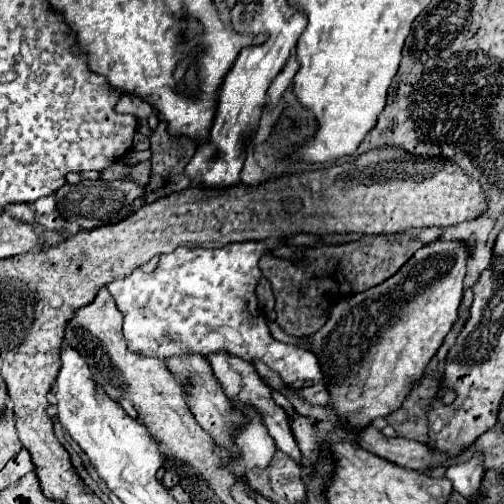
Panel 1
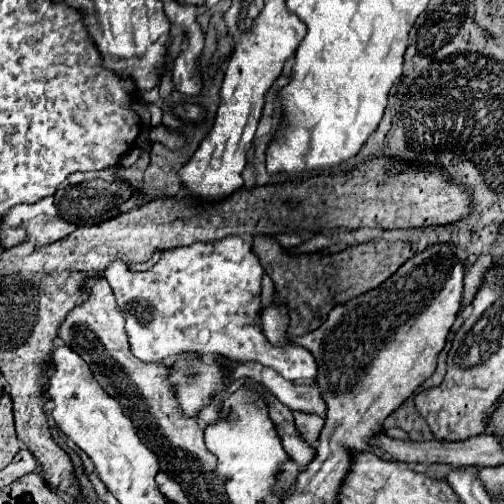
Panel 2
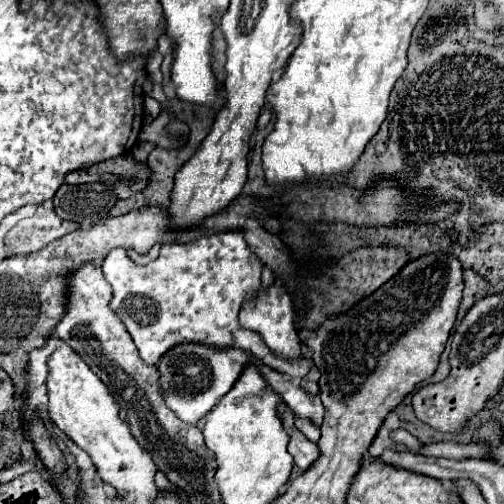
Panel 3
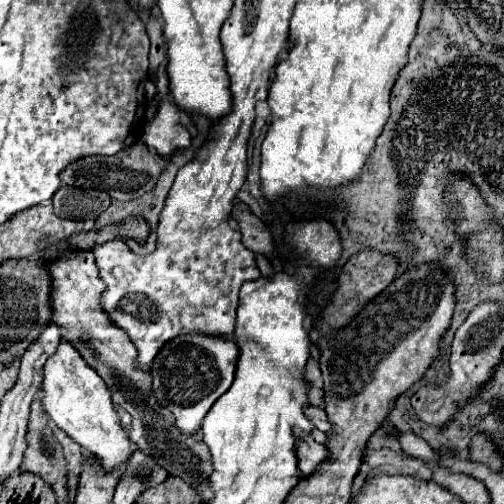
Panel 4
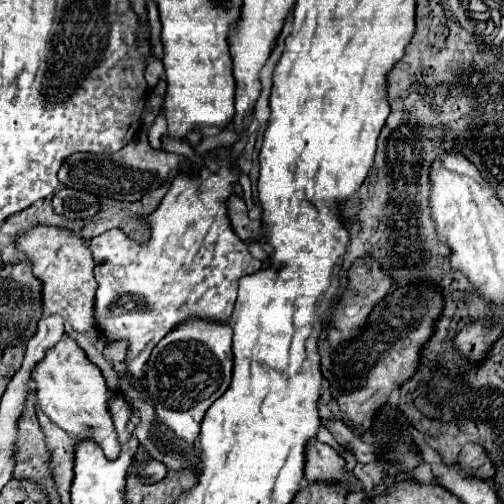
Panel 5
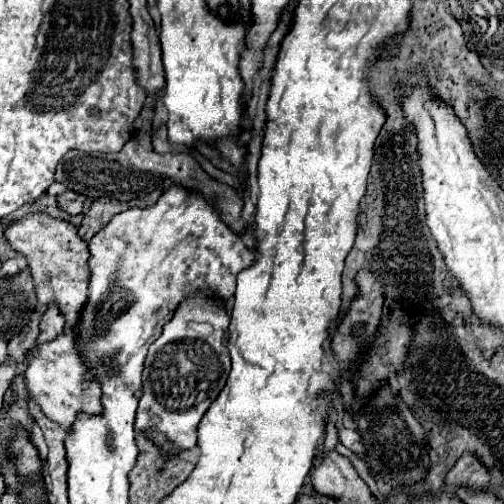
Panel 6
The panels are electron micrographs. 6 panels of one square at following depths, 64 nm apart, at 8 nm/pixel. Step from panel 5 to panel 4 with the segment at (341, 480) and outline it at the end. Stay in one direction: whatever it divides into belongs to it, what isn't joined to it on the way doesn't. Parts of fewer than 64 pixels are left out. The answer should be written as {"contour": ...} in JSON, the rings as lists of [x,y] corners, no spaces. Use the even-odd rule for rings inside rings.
{"contour":[[[300,434],[298,444],[296,444],[296,454],[298,454],[298,466],[302,472],[302,478],[308,478],[324,460],[328,460],[328,446],[318,444],[310,434]]]}

